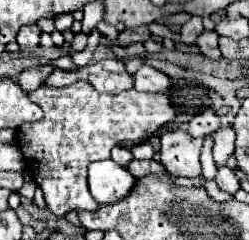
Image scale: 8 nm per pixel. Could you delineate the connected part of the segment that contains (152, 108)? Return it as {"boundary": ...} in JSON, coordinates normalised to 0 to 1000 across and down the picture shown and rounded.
{"boundary":[[[317,333],[253,367],[173,350],[165,367],[116,383],[116,408],[173,450],[173,500],[84,517],[68,533],[68,583],[100,650],[108,708],[133,725],[133,750],[149,758],[149,775],[173,792],[189,867],[221,900],[261,900],[261,883],[277,875],[390,875],[398,850],[373,833],[349,783],[349,692],[382,667],[430,667],[454,608],[558,600],[590,583],[598,567],[614,567],[631,533],[703,500],[703,450],[687,442],[679,408],[655,383],[550,383],[526,367],[446,400],[446,392],[398,392],[341,333]]]}

